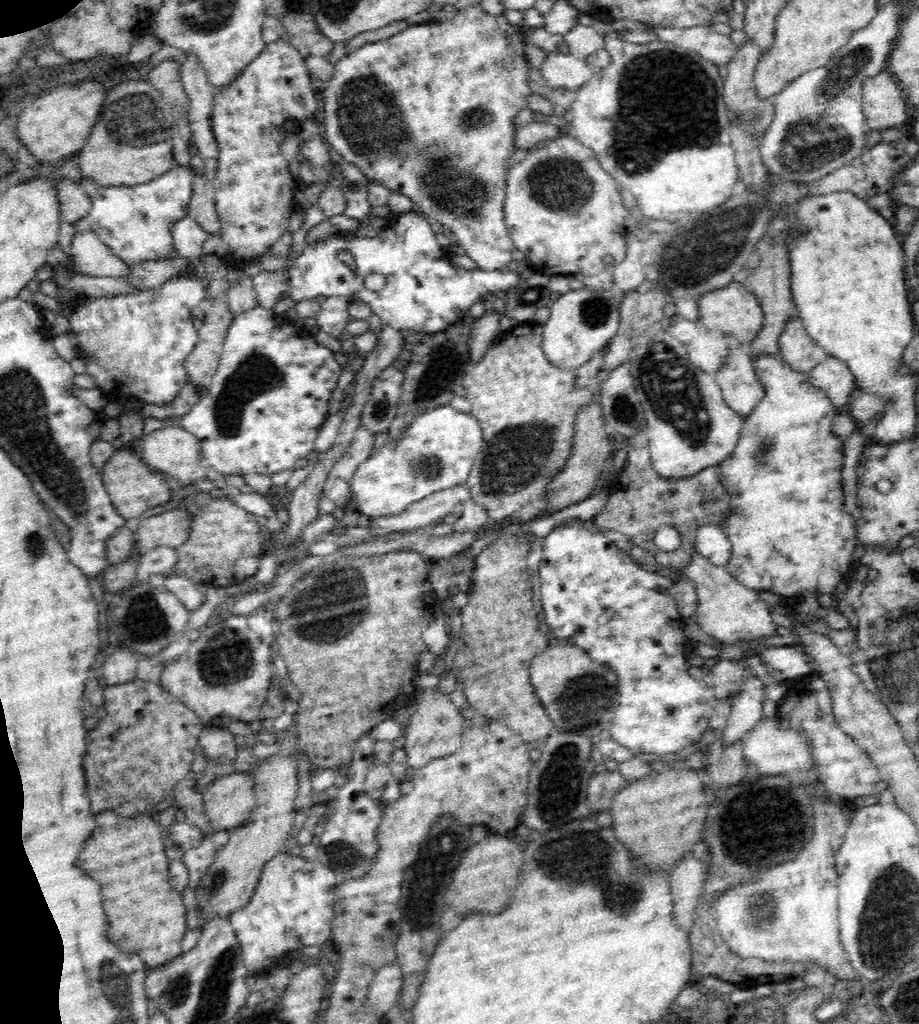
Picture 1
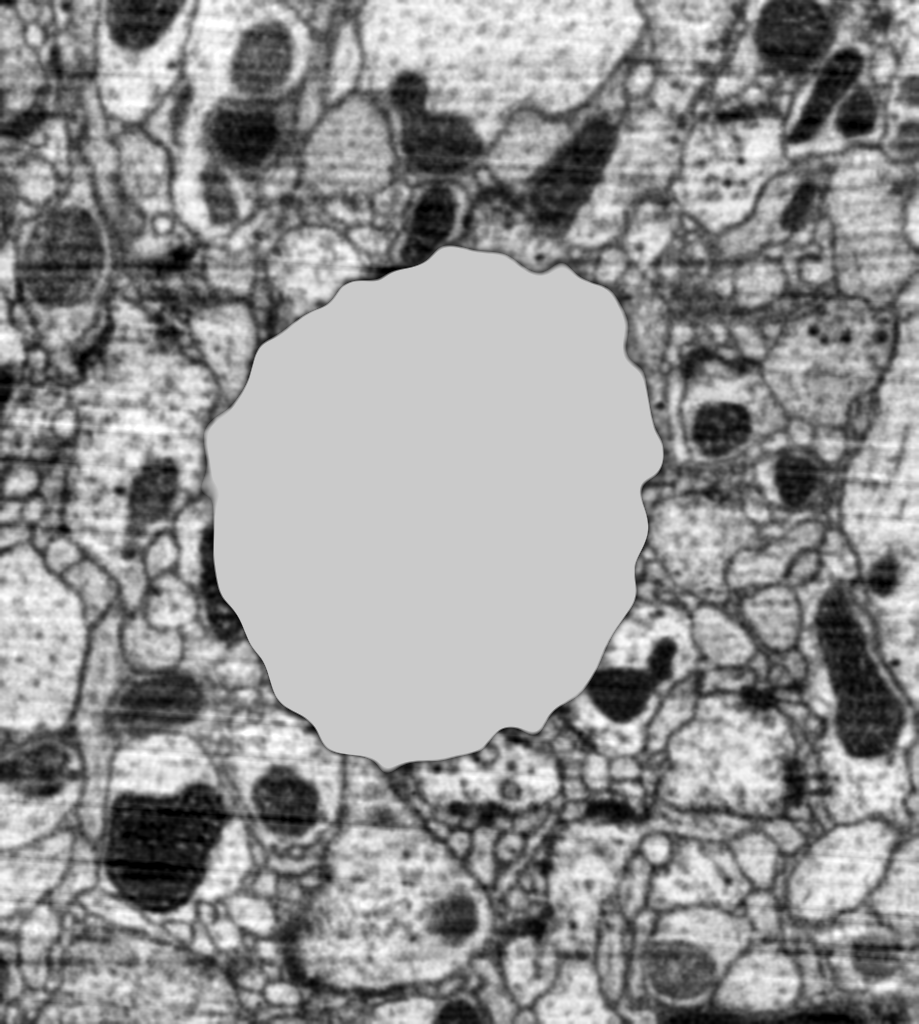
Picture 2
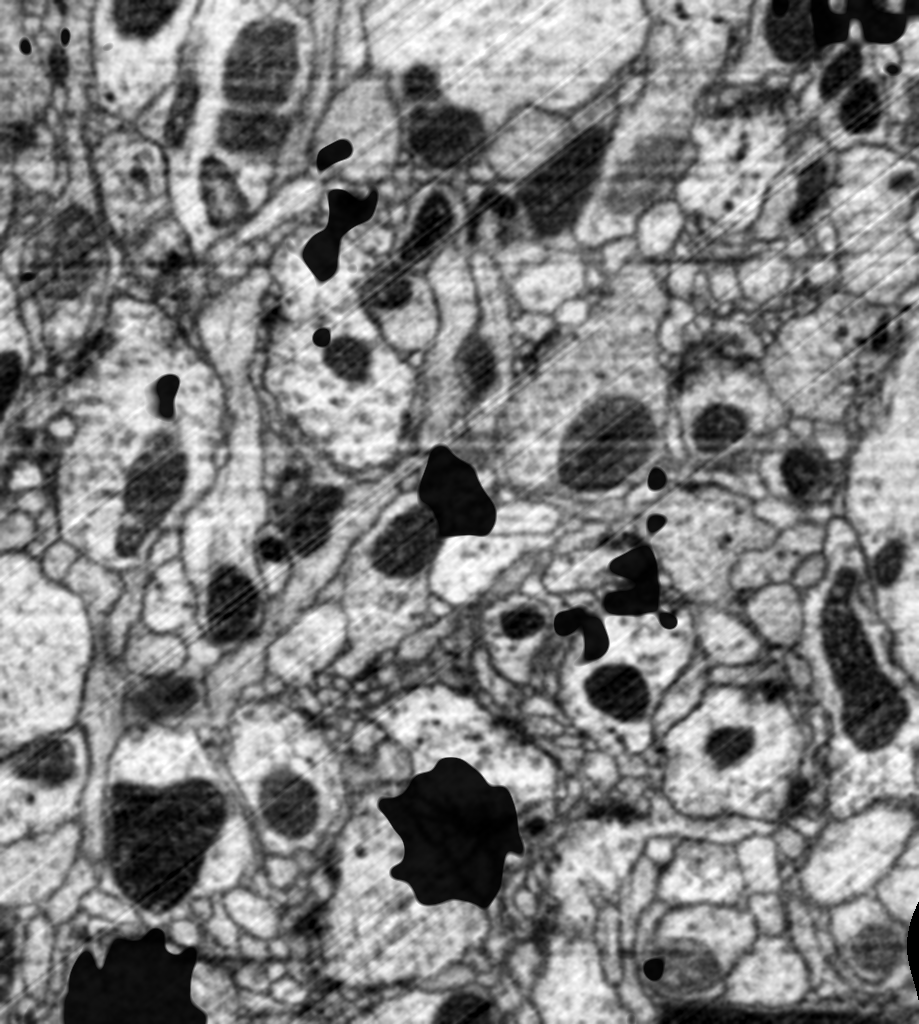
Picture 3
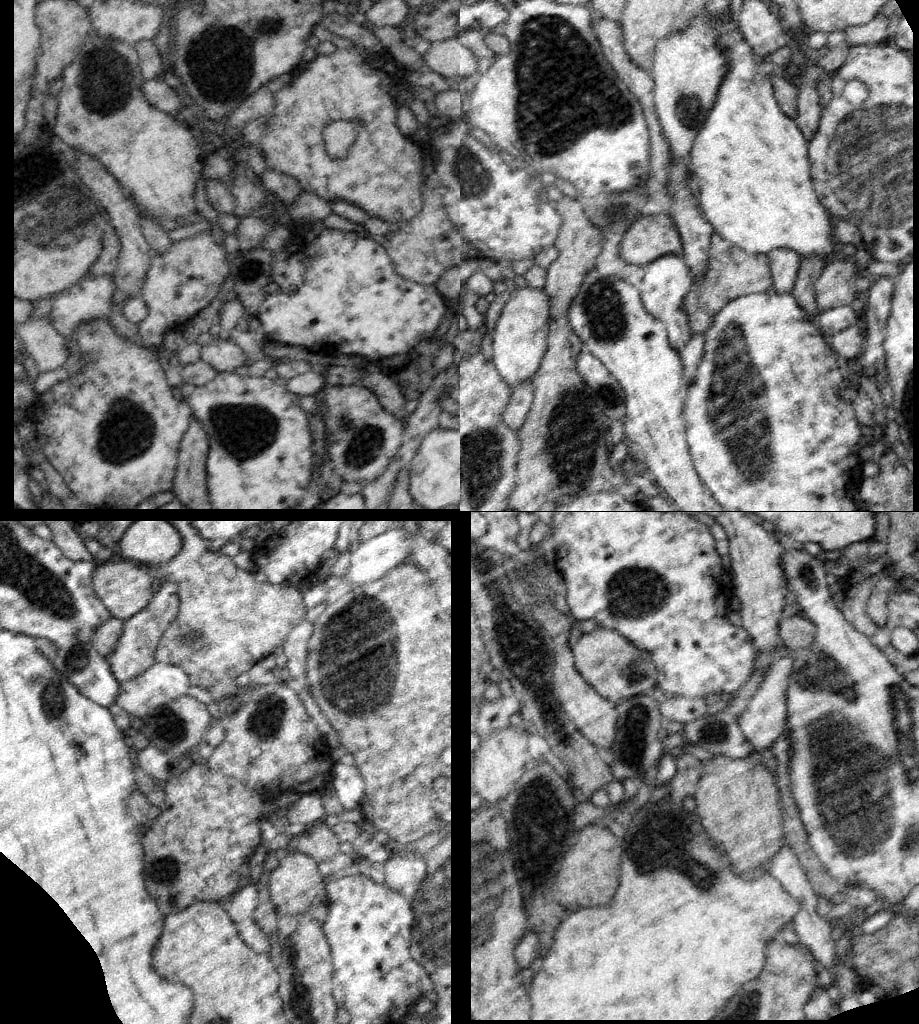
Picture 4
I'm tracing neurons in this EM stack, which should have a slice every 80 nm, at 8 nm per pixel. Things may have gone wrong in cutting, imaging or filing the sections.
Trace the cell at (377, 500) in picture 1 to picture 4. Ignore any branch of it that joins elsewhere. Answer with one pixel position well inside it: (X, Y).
(444, 471)

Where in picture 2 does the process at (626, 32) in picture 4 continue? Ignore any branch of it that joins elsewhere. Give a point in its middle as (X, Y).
(13, 882)

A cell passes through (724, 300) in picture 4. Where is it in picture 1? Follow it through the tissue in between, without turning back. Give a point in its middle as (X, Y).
(796, 350)

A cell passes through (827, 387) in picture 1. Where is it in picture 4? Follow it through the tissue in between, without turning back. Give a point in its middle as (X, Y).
(783, 263)

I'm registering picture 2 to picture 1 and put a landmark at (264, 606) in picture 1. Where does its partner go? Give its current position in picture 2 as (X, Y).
(672, 469)

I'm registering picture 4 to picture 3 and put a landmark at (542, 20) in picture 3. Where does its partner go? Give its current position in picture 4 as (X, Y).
(633, 979)

